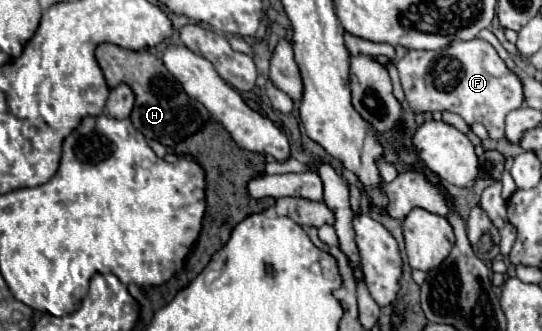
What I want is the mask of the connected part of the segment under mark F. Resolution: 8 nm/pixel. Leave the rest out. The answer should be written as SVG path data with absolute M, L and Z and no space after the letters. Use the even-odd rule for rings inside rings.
M484 39L452 41L444 49L410 49L398 61L398 73L406 101L412 111L452 111L466 123L482 123L490 139L504 137L504 119L510 111L524 107L524 89L516 73L500 59L496 49Z

